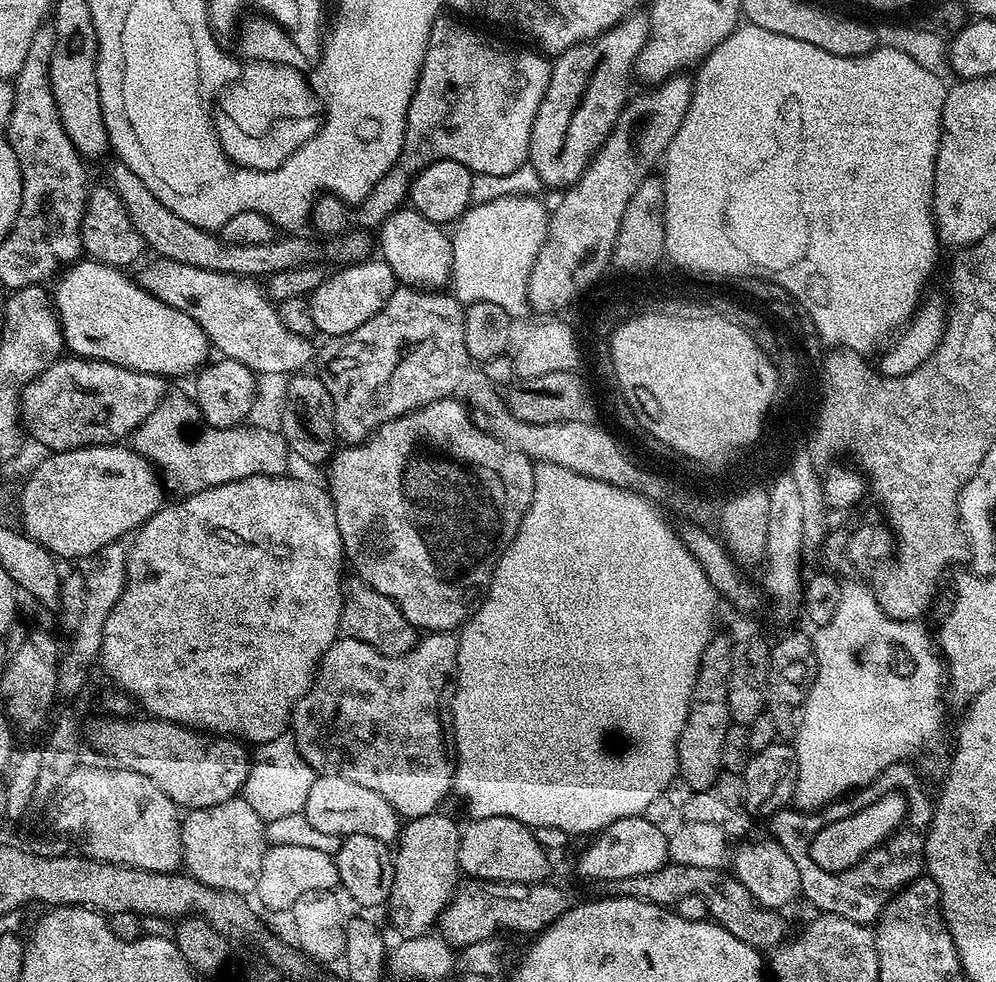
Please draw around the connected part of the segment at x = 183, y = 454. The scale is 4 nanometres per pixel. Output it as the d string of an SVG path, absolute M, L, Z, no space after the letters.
M165 395L164 401L149 414L142 423L132 431L130 446L141 456L148 457L159 471L166 477L167 483L181 484L192 492L201 492L214 486L222 486L226 482L234 482L251 476L282 476L289 471L290 453L288 443L279 431L268 428L210 428L200 418L200 407L195 399L184 396Z

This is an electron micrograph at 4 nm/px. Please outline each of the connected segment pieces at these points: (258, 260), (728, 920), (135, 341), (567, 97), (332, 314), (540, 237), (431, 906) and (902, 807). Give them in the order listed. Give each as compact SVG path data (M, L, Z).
M113 162L108 168L108 180L107 183L112 191L118 194L122 206L126 206L130 222L138 230L145 245L151 251L152 248L156 251L157 257L179 264L198 266L202 270L253 278L267 278L278 270L301 268L313 263L312 244L306 237L300 236L304 234L284 234L270 242L262 242L262 246L230 244L221 240L215 231L194 226L186 222L186 218L178 218L178 214L167 208L152 193L150 186L146 186L146 182L142 182L142 178L138 178L138 174L134 174L134 170L130 170L125 164Z
M663 864L658 870L650 874L637 874L634 878L618 878L617 880L589 880L586 887L596 898L606 896L625 896L638 898L638 902L650 902L659 908L671 909L682 898L697 896L706 902L708 915L715 923L722 925L734 938L746 942L757 950L771 950L777 948L789 939L788 924L783 920L779 911L763 908L738 882L738 878L731 871L724 868L707 868L706 866L682 866L681 864Z
M91 258L81 259L63 269L62 275L55 281L54 307L64 336L64 348L71 355L83 356L85 360L110 362L123 368L133 368L135 372L149 372L165 378L195 373L209 359L210 353L208 335L202 326L194 322L190 314L182 314L182 310L154 298L128 274Z
M629 14L619 20L613 28L603 32L601 36L575 44L573 48L568 48L555 57L550 82L542 98L542 106L538 106L538 114L530 130L530 146L528 147L528 164L537 171L540 183L545 189L567 190L576 184L580 175L588 169L592 157L596 155L600 145L618 122L621 110L630 99L628 79L633 79L636 59L647 41L647 15Z
M369 258L358 264L337 267L335 271L333 276L332 273L325 275L322 286L311 292L308 300L317 333L325 332L323 335L328 338L350 334L350 330L358 330L362 322L370 322L398 287L396 276L383 258Z
M507 195L494 198L493 201L473 203L468 211L455 221L450 239L452 242L452 279L451 291L461 304L467 306L474 301L494 302L494 306L502 306L506 314L520 318L530 312L528 303L528 279L534 266L534 258L538 258L538 250L546 242L548 233L549 209L535 195Z
M437 810L428 816L407 821L395 845L396 873L386 911L396 927L397 937L414 939L429 935L437 927L440 915L452 900L461 879L458 842L462 828L442 813L443 811Z
M903 791L888 792L882 798L878 798L878 802L830 822L810 842L810 858L814 858L815 864L822 866L822 870L844 872L860 863L868 853L884 843L892 833L897 832L907 812L908 799Z

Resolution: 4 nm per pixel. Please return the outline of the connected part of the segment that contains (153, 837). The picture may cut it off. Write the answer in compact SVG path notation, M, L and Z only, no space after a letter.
M84 767L75 768L54 797L52 824L60 831L57 833L73 841L84 840L83 855L93 860L147 872L177 871L184 863L178 805L150 778L134 770Z

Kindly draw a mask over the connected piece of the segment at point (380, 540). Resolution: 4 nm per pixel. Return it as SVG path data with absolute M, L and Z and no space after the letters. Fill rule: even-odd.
M456 398L430 402L418 410L408 412L405 416L394 418L390 422L380 425L367 440L360 444L350 444L341 447L333 455L327 465L328 481L326 487L332 493L332 505L338 522L338 530L342 538L342 546L347 563L359 579L364 580L378 594L395 601L402 614L418 630L425 628L425 633L452 632L459 629L480 608L484 595L492 581L494 570L514 534L518 534L518 526L522 526L522 518L534 498L534 474L536 473L533 461L526 454L514 450L506 442L494 438L475 419L468 417L468 408L459 404Z

